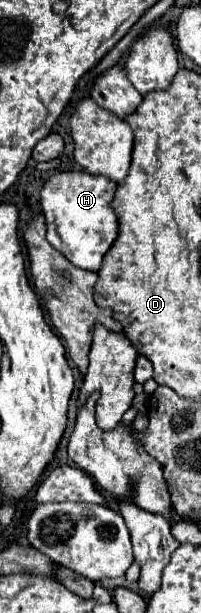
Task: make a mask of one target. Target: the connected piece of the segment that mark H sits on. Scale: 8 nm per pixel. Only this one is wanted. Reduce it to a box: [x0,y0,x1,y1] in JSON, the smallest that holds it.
[41,171,118,271]

